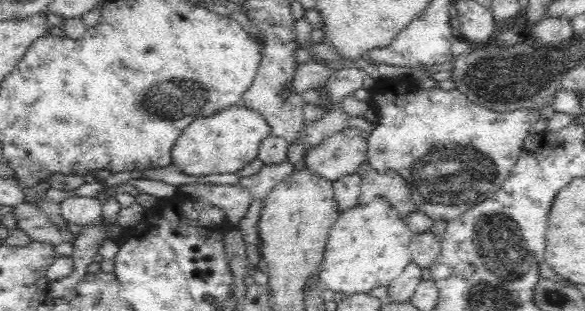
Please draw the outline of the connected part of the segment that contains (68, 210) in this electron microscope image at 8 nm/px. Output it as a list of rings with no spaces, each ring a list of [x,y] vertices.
[[[92,197],[68,198],[59,204],[61,216],[74,225],[90,225],[102,220],[103,206]]]

